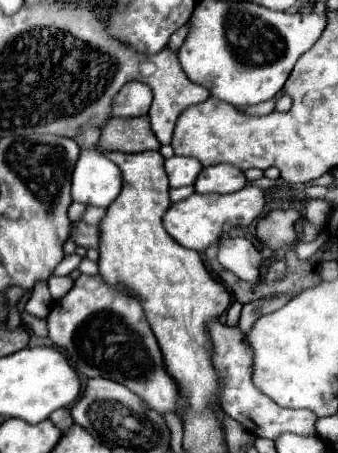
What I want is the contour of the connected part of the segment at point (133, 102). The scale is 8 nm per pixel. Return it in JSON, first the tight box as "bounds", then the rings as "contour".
{"bounds":[112,81,152,118],"contour":[[[130,81],[114,96],[112,118],[138,118],[146,116],[152,104],[152,90],[139,81]]]}

